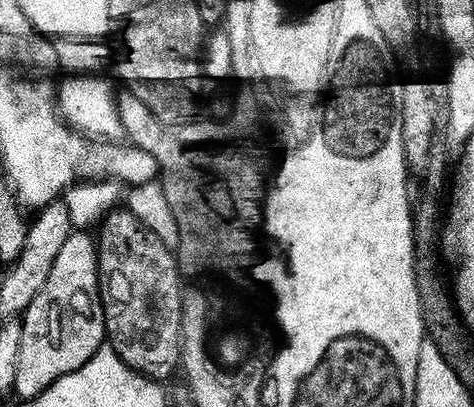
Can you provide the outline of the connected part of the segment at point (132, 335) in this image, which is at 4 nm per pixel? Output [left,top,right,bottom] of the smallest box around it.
[96,206,184,382]

